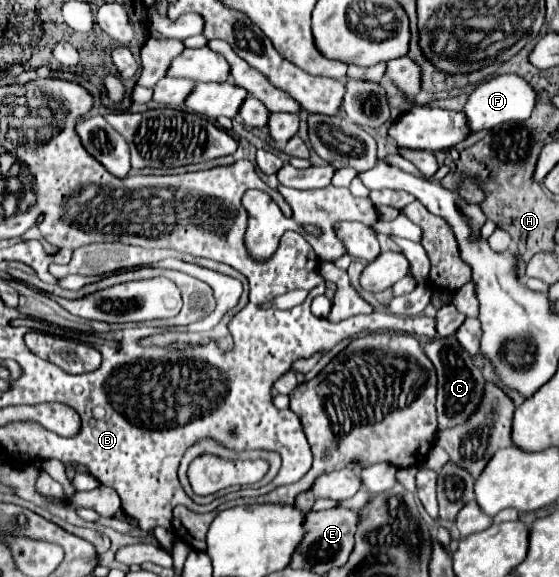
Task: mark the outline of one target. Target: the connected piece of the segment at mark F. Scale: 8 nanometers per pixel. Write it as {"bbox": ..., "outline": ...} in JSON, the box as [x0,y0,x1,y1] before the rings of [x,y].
{"bbox":[465,74,537,132],"outline":[[[499,74],[475,86],[475,90],[469,94],[469,100],[465,104],[465,114],[469,116],[471,130],[479,132],[479,130],[491,130],[497,124],[505,124],[505,122],[525,122],[535,110],[535,104],[537,104],[537,94],[527,80],[515,74]]]}

